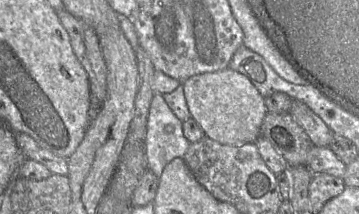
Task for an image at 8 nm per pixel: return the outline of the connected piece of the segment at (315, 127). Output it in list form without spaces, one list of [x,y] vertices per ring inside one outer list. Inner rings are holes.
[[[292,100],[290,114],[303,128],[313,146],[326,147],[332,138],[332,131],[306,104]]]

